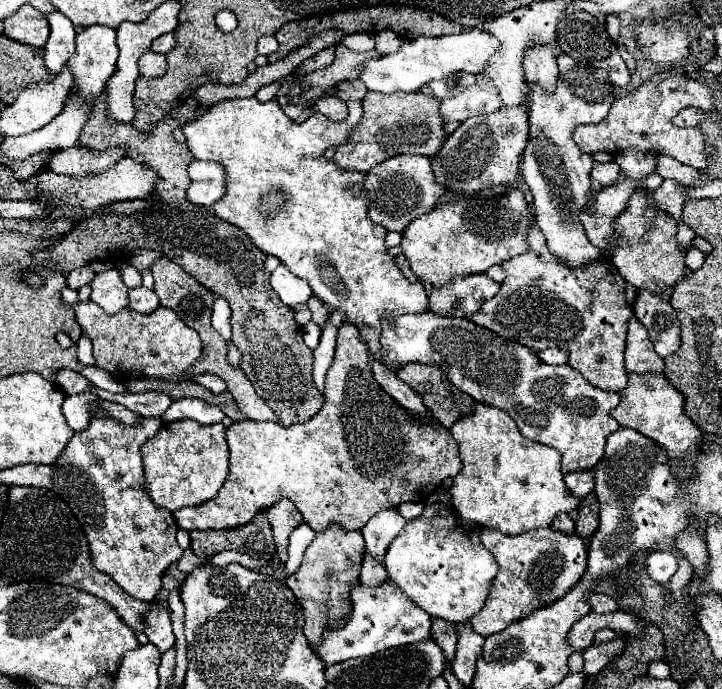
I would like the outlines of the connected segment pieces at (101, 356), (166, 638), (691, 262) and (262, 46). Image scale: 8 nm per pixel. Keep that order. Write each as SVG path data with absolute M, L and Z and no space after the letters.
M76 304L76 322L92 340L96 366L110 372L116 380L127 382L136 378L156 378L168 382L180 382L186 378L186 370L202 356L200 336L186 326L176 312L158 306L150 314L140 314L130 308L118 314L106 314L98 304Z
M154 600L152 604L156 604L156 608L152 608L152 612L148 612L148 616L144 616L144 634L148 636L148 640L160 650L166 652L168 648L174 646L174 634L170 628L170 612L168 612L168 602L164 600Z
M690 246L688 252L686 252L686 266L694 272L694 270L698 270L698 268L704 264L704 258L706 258L706 256L704 256L698 248Z
M262 36L258 40L258 54L262 54L262 56L272 54L276 48L278 48L278 42L276 42L274 36Z

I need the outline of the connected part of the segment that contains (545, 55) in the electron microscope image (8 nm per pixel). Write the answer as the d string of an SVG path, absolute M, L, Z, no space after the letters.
M532 44L524 50L522 68L526 72L528 84L538 84L546 92L556 88L558 68L556 68L556 54L548 44Z

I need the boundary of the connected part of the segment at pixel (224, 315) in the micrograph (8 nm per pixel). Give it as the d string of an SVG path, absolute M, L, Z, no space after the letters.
M214 296L214 306L212 306L212 310L214 310L214 312L212 312L212 326L229 342L232 336L232 329L228 302L226 302L224 298L220 298L220 296Z

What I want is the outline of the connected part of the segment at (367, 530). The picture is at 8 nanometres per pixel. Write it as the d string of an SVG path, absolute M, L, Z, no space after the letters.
M380 510L374 514L368 524L362 528L362 536L366 540L368 552L382 562L384 554L390 546L390 542L396 538L396 534L408 524L406 518L398 514L398 510Z

